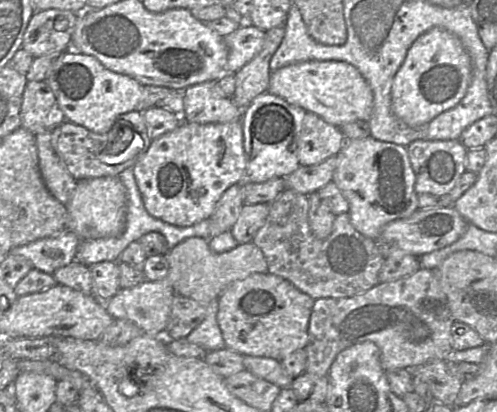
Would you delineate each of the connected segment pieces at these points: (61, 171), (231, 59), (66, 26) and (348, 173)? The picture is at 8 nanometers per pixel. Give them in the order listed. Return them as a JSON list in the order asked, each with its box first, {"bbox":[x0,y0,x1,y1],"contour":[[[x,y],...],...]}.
[{"bbox":[35,131,77,204],"contour":[[[51,131],[35,135],[39,169],[49,192],[62,204],[67,204],[77,180],[68,172],[56,154],[51,141]]]},{"bbox":[223,23,265,74],"contour":[[[245,23],[223,38],[228,49],[226,72],[235,74],[260,52],[265,31]]]},{"bbox":[21,10,78,58],"contour":[[[69,10],[35,11],[26,27],[21,48],[34,58],[60,55],[70,49],[71,34],[78,14]]]},{"bbox":[332,136,419,241],"contour":[[[371,136],[362,139],[346,139],[336,156],[338,163],[332,182],[348,201],[350,222],[359,233],[377,241],[389,222],[407,218],[419,209],[418,195],[414,187],[415,174],[405,146],[381,141]]]}]

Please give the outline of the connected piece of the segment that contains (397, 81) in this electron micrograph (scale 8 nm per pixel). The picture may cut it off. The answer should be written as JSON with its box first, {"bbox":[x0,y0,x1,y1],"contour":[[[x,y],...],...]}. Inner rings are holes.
{"bbox":[391,27,471,127],"contour":[[[434,27],[414,41],[394,76],[391,88],[392,112],[410,127],[428,124],[462,100],[471,76],[470,56],[461,41],[449,31]]]}

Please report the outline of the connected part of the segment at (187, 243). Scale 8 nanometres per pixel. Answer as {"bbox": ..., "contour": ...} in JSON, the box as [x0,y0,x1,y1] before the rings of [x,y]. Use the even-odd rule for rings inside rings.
{"bbox":[166,238,268,307],"contour":[[[188,238],[172,248],[166,255],[169,264],[167,282],[171,284],[176,295],[193,299],[207,307],[232,283],[245,279],[251,274],[268,272],[268,265],[262,250],[249,242],[237,245],[223,252],[214,252],[208,239]]]}

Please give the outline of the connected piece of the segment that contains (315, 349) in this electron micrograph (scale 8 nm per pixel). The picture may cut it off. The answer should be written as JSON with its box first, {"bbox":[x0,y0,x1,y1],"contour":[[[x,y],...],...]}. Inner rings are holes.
{"bbox":[305,269,454,377],"contour":[[[420,269],[352,297],[317,299],[308,325],[305,372],[319,377],[327,376],[341,351],[367,341],[379,348],[385,371],[416,367],[432,360],[446,360],[453,350],[451,329],[454,322],[436,269]],[[416,319],[425,323],[430,331],[429,336],[421,342],[412,342],[406,337],[407,329]]]}

